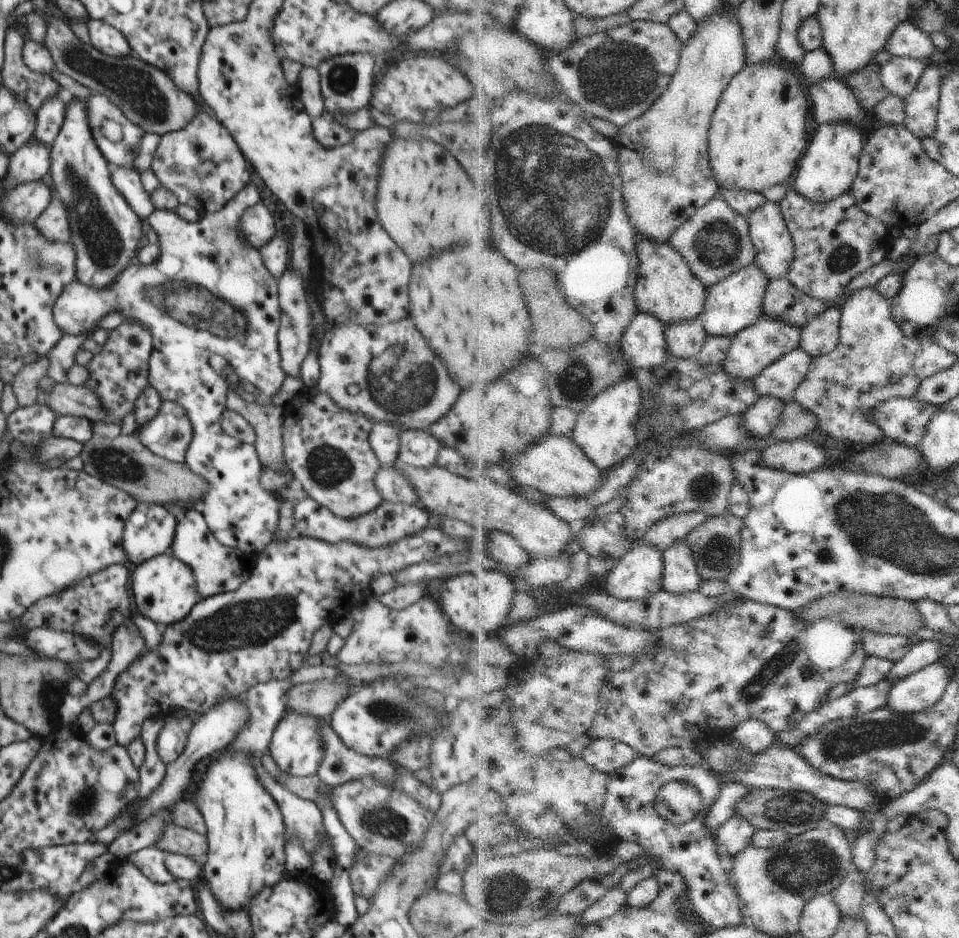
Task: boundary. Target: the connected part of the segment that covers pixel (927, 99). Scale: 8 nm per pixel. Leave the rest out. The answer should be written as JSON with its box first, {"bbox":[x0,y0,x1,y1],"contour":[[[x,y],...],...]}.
{"bbox":[905,65,941,139],"contour":[[[934,65],[925,68],[919,87],[907,98],[905,125],[920,139],[932,139],[937,128],[941,100],[940,74]]]}

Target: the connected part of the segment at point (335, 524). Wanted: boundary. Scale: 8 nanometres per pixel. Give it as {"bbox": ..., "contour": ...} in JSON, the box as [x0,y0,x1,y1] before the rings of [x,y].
{"bbox":[293,499,434,547],"contour":[[[303,499],[293,510],[295,534],[308,539],[318,539],[332,544],[352,543],[362,547],[389,547],[407,536],[412,536],[428,528],[434,519],[420,505],[405,505],[382,501],[372,512],[353,519],[336,516],[329,508],[314,499]]]}

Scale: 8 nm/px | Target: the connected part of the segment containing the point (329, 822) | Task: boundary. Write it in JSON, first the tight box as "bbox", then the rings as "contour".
{"bbox":[316,795,358,870],"contour":[[[318,795],[316,804],[322,811],[325,829],[331,838],[336,864],[350,870],[354,859],[358,856],[357,844],[340,822],[333,804],[327,799],[326,795]]]}

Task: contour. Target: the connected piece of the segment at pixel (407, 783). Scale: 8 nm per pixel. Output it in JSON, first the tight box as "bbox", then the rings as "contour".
{"bbox":[316,718,442,814],"contour":[[[327,718],[319,730],[319,735],[321,745],[323,746],[323,759],[318,767],[316,777],[318,777],[321,782],[325,782],[328,787],[331,788],[336,785],[341,785],[354,779],[372,777],[377,781],[382,781],[390,788],[404,791],[405,794],[407,793],[412,799],[415,799],[421,805],[426,806],[430,812],[436,814],[436,810],[438,810],[441,804],[442,794],[436,789],[430,788],[425,783],[423,784],[413,775],[413,772],[400,769],[397,765],[394,765],[389,758],[367,757],[364,753],[359,753],[354,749],[348,748],[336,732],[334,732],[334,729],[331,727],[331,723]]]}

